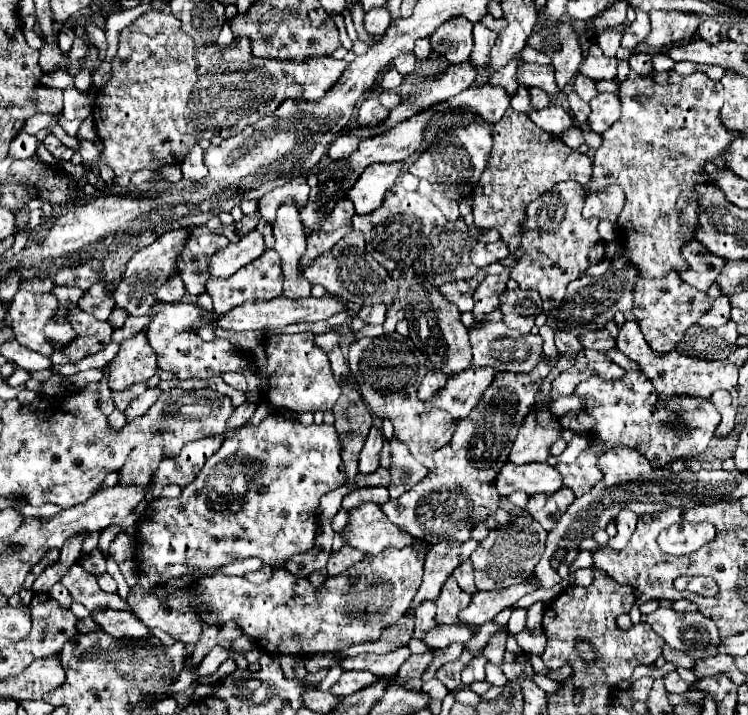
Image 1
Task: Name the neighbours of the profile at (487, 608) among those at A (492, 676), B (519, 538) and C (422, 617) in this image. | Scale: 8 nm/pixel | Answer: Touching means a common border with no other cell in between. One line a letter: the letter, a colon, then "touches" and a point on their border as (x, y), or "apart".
A: apart
B: touches (504, 587)
C: apart

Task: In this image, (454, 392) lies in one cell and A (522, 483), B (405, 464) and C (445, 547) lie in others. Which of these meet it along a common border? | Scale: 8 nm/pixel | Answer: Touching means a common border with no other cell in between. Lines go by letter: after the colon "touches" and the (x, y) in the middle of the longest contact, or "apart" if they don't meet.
A: apart
B: apart
C: apart

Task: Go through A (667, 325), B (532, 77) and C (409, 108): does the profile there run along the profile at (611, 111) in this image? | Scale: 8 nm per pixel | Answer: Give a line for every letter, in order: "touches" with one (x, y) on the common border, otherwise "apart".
A: touches (619, 115)
B: apart
C: apart

